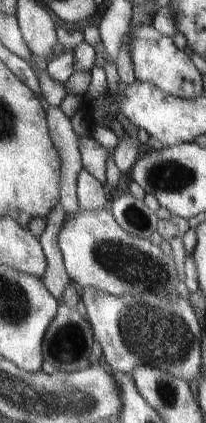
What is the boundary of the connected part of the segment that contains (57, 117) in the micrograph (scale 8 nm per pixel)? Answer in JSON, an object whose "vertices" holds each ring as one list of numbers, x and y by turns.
{"vertices":[[50,106,47,110,51,139,61,158,60,204,66,211,66,222,82,209,78,198,78,175,84,168,80,150,80,137,74,130,71,117,60,108]]}

